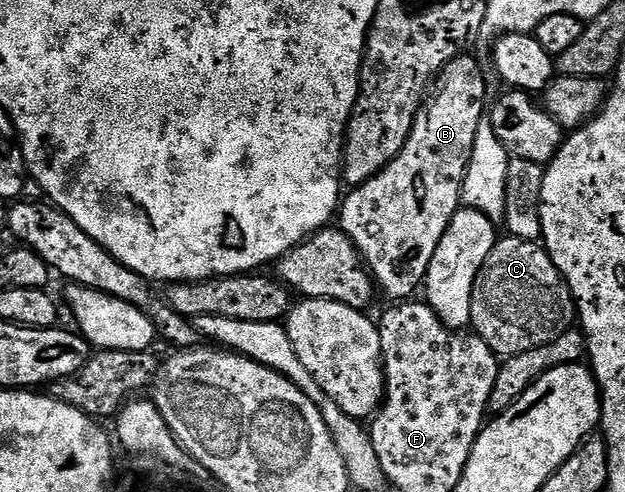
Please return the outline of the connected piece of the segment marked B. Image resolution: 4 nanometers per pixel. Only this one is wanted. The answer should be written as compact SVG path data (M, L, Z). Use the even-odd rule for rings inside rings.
M461 55L455 57L450 63L446 63L446 67L436 76L434 84L431 86L430 92L427 94L426 100L420 106L420 114L416 116L414 127L410 131L410 135L406 139L406 143L402 147L402 151L380 172L375 173L373 177L365 183L365 185L357 185L351 190L352 194L343 198L342 204L338 210L338 225L343 229L346 236L356 244L356 250L360 252L364 258L365 266L369 273L372 274L373 281L376 282L379 292L385 293L391 300L396 303L403 302L405 299L411 298L412 293L421 288L424 283L424 276L430 267L430 259L434 259L434 251L438 248L438 242L442 240L442 235L446 235L446 227L450 227L450 219L456 214L456 210L461 208L462 194L464 192L464 176L468 174L468 165L474 160L472 153L476 149L476 136L480 133L480 124L486 121L486 106L488 101L488 85L484 82L484 73L480 70L480 65L474 58L469 55Z

